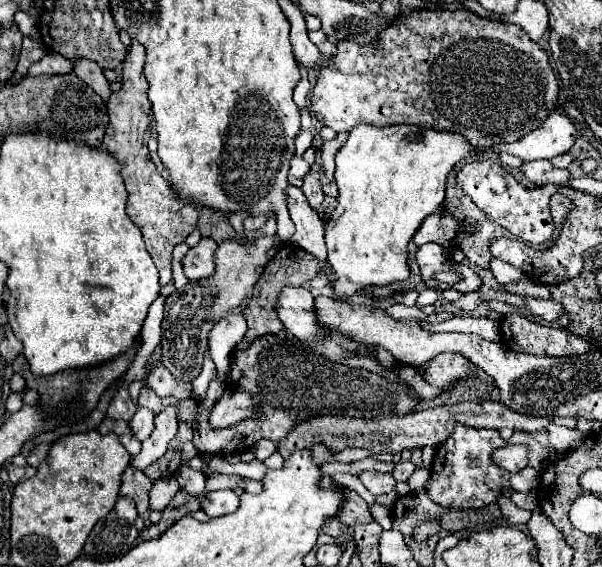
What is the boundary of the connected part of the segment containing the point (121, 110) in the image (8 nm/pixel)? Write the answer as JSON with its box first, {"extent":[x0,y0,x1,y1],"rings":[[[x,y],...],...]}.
{"extent":[102,43,198,285],"rings":[[[132,43],[132,49],[126,55],[124,61],[124,73],[122,73],[122,89],[118,93],[110,95],[108,101],[108,127],[102,145],[118,159],[122,165],[122,177],[128,191],[128,205],[126,213],[128,217],[140,227],[144,235],[146,249],[150,257],[154,259],[154,265],[160,271],[160,283],[166,285],[172,281],[172,249],[174,245],[182,243],[186,235],[196,227],[198,223],[198,211],[192,201],[184,201],[176,195],[172,185],[156,171],[154,163],[148,157],[148,139],[152,135],[152,121],[150,115],[150,101],[146,99],[148,83],[144,77],[144,47],[138,43]]]}

